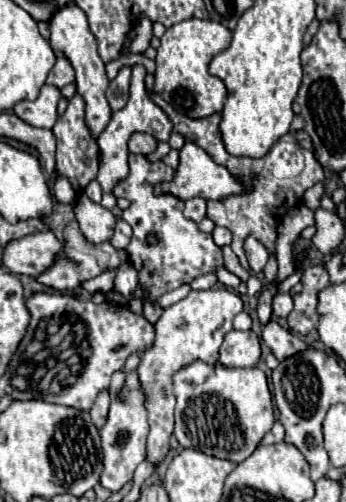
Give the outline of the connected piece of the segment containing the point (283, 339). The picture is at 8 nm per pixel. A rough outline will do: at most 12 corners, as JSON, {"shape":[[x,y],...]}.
{"shape":[[274,318],[262,326],[262,340],[278,360],[308,348]]}

